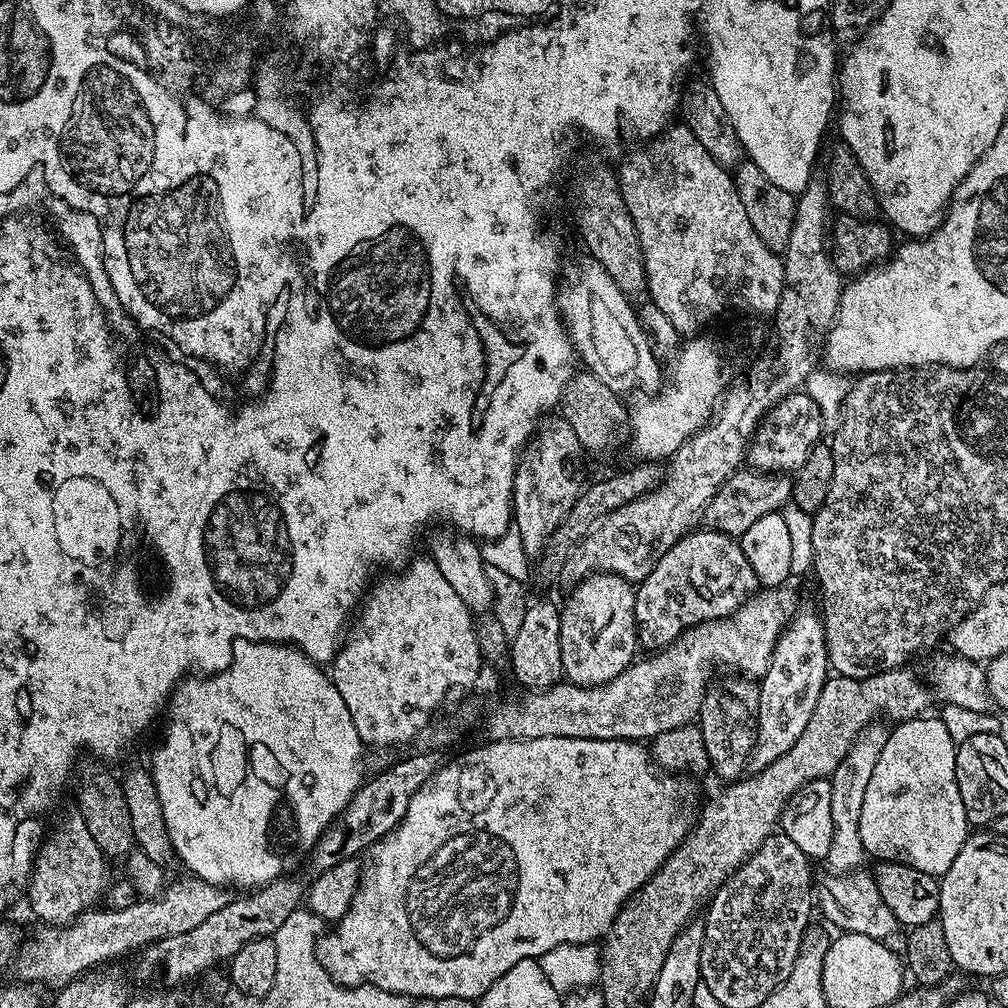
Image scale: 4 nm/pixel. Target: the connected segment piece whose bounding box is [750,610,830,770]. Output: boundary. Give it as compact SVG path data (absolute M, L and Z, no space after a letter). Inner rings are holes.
M797 611L792 621L784 627L784 633L774 646L774 654L770 658L770 666L766 674L759 677L760 701L756 715L756 741L750 761L753 769L768 768L778 757L786 754L794 742L798 742L802 730L806 730L806 722L810 722L810 714L814 714L814 706L818 702L818 694L822 694L822 686L828 681L830 665L826 638L824 637L824 622L819 615L812 612Z

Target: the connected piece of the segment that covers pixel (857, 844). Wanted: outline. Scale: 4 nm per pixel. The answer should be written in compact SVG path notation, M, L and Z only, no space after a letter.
M875 720L860 731L858 738L851 744L850 750L838 764L829 777L830 790L830 818L834 821L833 837L830 840L830 850L824 855L823 863L828 864L829 873L849 874L857 871L860 864L866 860L866 853L862 846L860 830L863 799L866 798L867 783L874 772L875 763L882 754L882 749L889 740L891 729L882 724L883 721Z

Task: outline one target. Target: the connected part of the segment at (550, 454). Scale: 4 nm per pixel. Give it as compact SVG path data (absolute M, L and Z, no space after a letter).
M552 414L525 444L524 451L520 454L512 487L512 519L514 529L521 535L522 547L529 558L539 557L554 530L558 530L566 514L570 514L570 506L574 506L580 496L582 484L576 481L568 463L576 455L581 455L581 452L578 434L570 430L570 422Z

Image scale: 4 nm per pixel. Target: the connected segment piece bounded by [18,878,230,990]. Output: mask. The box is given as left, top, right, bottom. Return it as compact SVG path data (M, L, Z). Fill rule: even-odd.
M199 878L176 880L167 885L158 896L137 899L125 908L111 910L89 910L76 917L70 924L40 926L32 937L23 941L18 953L19 979L37 986L49 984L52 990L59 990L71 980L83 977L87 968L104 964L126 952L135 953L148 944L174 934L186 934L194 926L202 926L210 914L222 910L229 902L229 893L218 884L211 884Z

